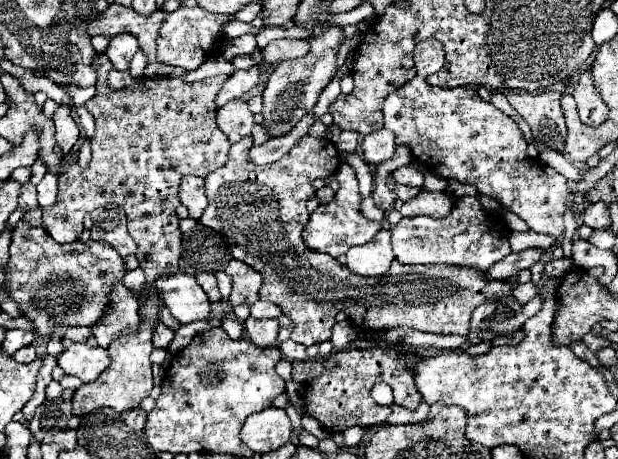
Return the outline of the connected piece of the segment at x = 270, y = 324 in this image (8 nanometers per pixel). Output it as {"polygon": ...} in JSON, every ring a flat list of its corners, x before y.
{"polygon":[[253,319,245,321,247,339,253,341,257,347,271,347,279,335,279,321,277,319]]}

